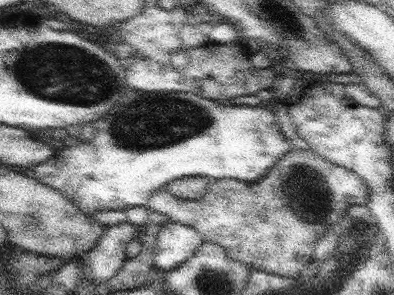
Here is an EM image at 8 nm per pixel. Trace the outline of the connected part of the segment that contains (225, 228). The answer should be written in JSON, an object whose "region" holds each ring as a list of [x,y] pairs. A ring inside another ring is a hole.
{"region":[[[293,148],[253,184],[237,178],[209,180],[205,196],[197,200],[183,200],[163,186],[147,206],[167,214],[169,222],[193,226],[205,242],[221,246],[237,262],[283,278],[299,278],[311,264],[313,248],[325,232],[345,216],[349,206],[367,204],[367,200],[369,186],[359,174],[327,162],[311,150]]]}

